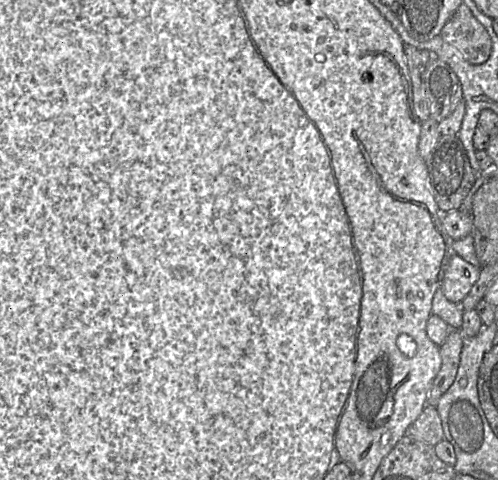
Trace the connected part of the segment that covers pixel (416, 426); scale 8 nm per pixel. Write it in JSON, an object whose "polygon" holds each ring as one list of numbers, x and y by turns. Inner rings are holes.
{"polygon":[[426,406,419,417,407,427,405,436,433,447,442,441,444,431,436,407]]}

